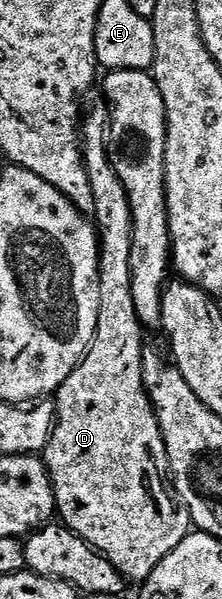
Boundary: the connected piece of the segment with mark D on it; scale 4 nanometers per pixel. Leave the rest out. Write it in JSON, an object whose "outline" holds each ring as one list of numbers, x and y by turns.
{"outline":[[99,102,96,108,86,109,85,115,81,120,81,147,83,150,83,165,89,174,89,187,93,190,93,223,99,233,99,309,97,310,97,330,93,342,88,346,87,352,83,355,83,360,69,378,59,387,58,392,54,393,53,403,55,405,55,429,51,432,51,437,47,447,41,453,41,459,47,466,47,473,51,475,51,485,55,487,55,506,57,516,66,527,72,532,76,532,86,544,91,544,109,562,113,562,115,569,128,581,142,582,153,574,153,570,163,561,171,551,176,548,181,541,187,537,187,533,192,531,191,516,186,510,181,510,177,503,177,497,173,491,173,485,169,479,169,469,167,467,167,451,165,442,161,434,161,426,155,417,155,411,151,405,151,400,145,390,143,381,143,353,145,345,143,342,144,327,141,325,137,306,133,306,133,286,131,285,131,255,133,254,133,212,129,206,129,194,125,194,125,186,121,178,117,176,115,165,111,163,109,151,109,109,106,103]]}

